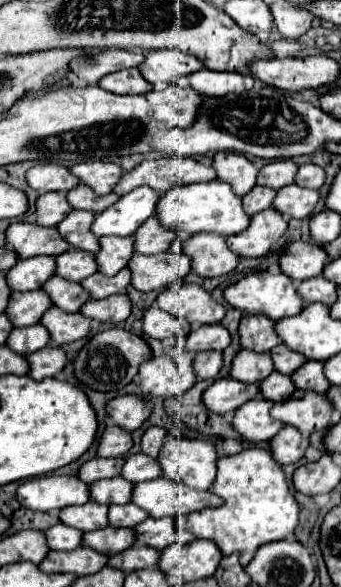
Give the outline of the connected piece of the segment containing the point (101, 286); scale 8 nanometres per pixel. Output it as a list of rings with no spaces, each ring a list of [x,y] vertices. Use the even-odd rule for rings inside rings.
[[[122,268],[116,276],[106,276],[102,272],[92,274],[80,282],[92,298],[106,298],[112,294],[124,294],[130,284],[130,268]]]

